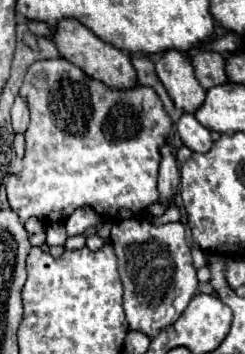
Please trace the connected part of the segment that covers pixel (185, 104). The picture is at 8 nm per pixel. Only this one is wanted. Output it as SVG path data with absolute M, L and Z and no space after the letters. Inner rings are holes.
M168 50L156 62L156 72L166 86L176 108L184 112L196 112L206 98L206 90L194 76L190 58L180 50Z

